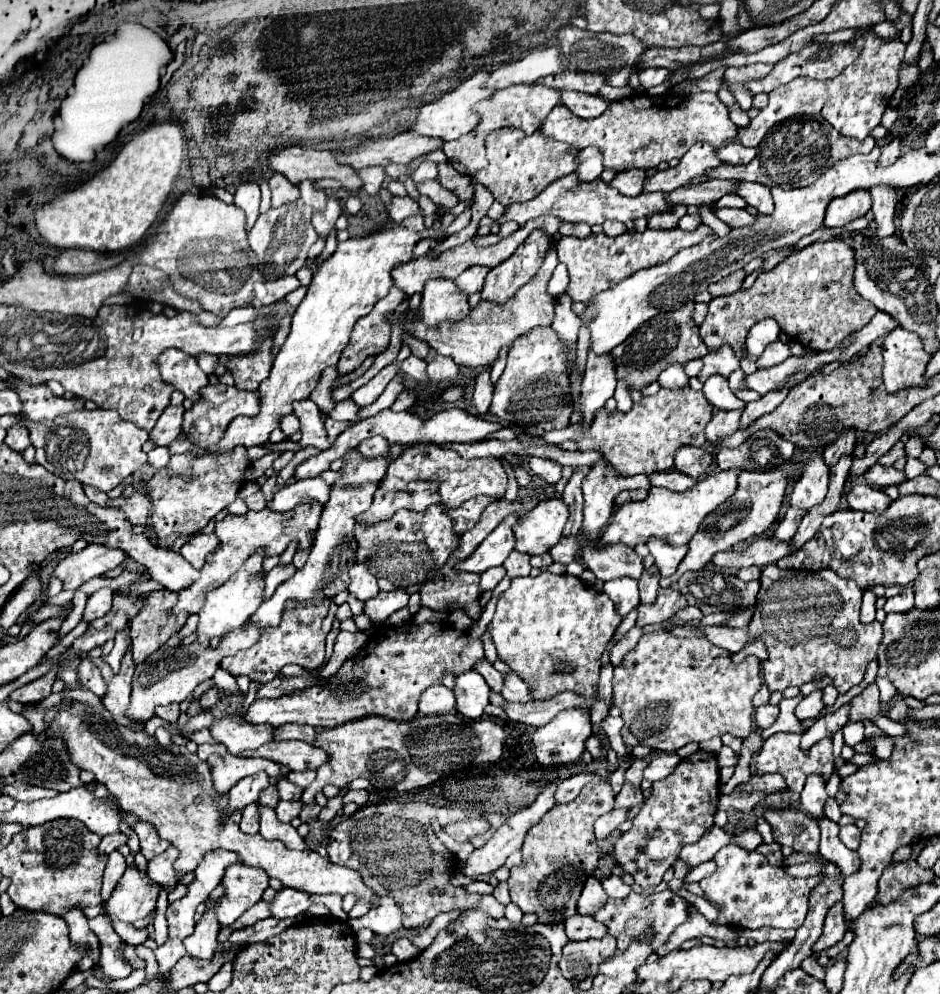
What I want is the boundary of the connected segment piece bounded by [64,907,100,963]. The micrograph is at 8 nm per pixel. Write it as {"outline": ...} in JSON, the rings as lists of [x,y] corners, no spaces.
{"outline":[[[72,907],[66,915],[64,915],[68,927],[70,927],[70,937],[74,943],[88,943],[90,949],[88,949],[88,957],[98,963],[98,957],[100,957],[100,949],[98,949],[98,937],[90,931],[88,927],[88,919],[86,915],[78,909],[78,907]]]}

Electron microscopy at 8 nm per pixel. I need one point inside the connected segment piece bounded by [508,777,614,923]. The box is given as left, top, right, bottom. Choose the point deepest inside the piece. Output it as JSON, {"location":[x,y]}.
{"location":[560,854]}

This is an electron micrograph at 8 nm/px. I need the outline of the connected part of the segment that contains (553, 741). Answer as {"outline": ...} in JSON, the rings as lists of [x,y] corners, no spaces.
{"outline":[[[566,709],[558,717],[554,717],[544,727],[534,733],[534,755],[542,765],[570,765],[580,759],[584,751],[584,741],[592,735],[590,711],[588,709]]]}

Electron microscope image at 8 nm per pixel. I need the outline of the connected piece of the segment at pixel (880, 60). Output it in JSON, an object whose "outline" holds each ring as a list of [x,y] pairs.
{"outline":[[[868,31],[856,41],[856,47],[862,47],[860,57],[852,65],[848,65],[838,77],[828,81],[798,77],[796,81],[774,89],[770,93],[770,103],[758,113],[758,117],[750,119],[748,127],[740,127],[738,135],[732,141],[742,143],[744,147],[756,147],[772,125],[798,114],[824,117],[840,135],[866,139],[870,131],[880,125],[880,117],[898,87],[898,73],[904,63],[906,45],[900,39],[882,39],[874,31]]]}

